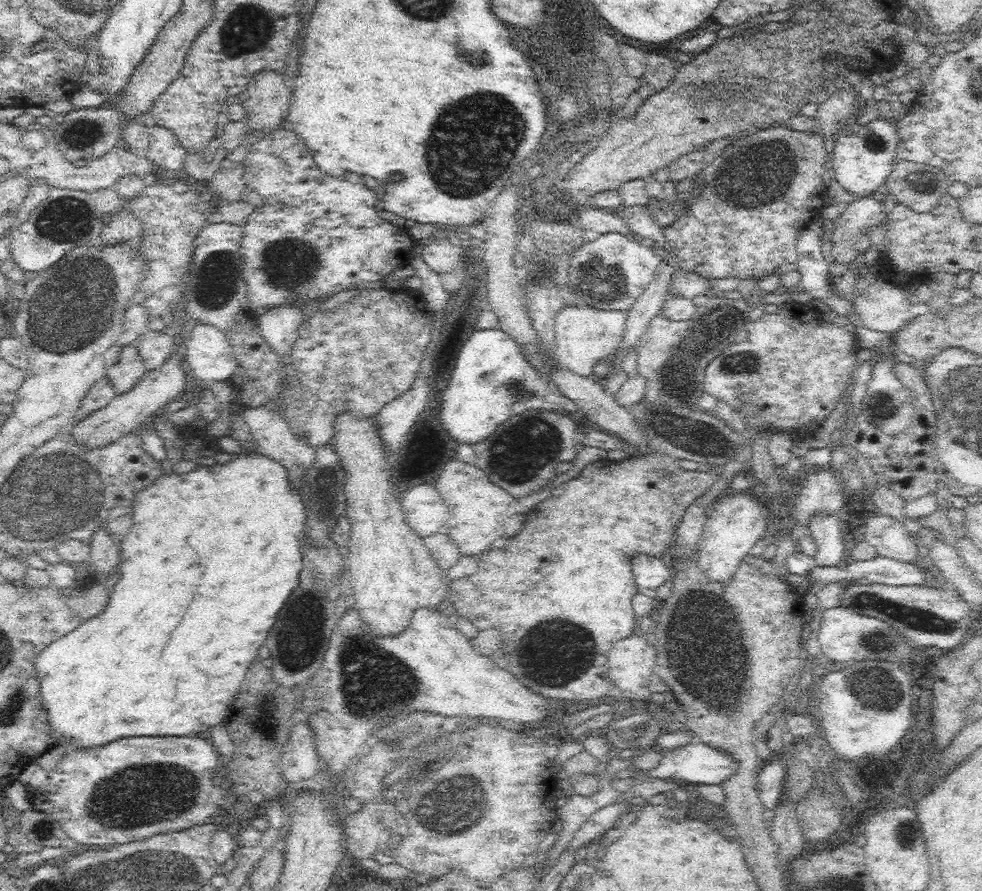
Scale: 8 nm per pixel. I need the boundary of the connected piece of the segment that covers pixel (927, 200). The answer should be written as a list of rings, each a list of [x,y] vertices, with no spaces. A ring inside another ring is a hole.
[[[902,162],[902,166],[896,166],[884,183],[888,187],[891,196],[898,199],[899,205],[909,207],[912,212],[925,213],[931,211],[939,201],[939,198],[948,193],[948,185],[951,181],[946,178],[941,169],[916,162]]]

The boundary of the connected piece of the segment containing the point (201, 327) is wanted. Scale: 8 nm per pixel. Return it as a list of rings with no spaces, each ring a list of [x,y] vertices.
[[[197,323],[194,326],[190,333],[190,339],[183,342],[182,353],[184,359],[189,362],[190,374],[193,378],[210,384],[231,378],[238,364],[232,343],[230,343],[226,332],[210,324]]]

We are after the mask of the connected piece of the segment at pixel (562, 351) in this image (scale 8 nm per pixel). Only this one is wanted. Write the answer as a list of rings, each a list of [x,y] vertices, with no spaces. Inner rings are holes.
[[[589,305],[565,306],[555,318],[555,358],[559,366],[588,377],[598,362],[607,362],[620,344],[625,326],[626,310],[600,310]]]

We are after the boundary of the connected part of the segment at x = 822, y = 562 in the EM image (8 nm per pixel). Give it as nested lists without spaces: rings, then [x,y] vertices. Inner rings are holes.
[[[814,513],[809,520],[807,533],[814,539],[817,546],[815,561],[819,566],[841,566],[848,559],[845,550],[846,542],[842,540],[845,530],[841,528],[841,520],[837,513]]]

